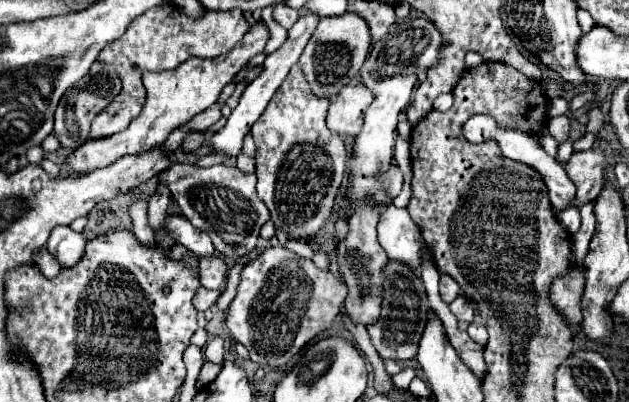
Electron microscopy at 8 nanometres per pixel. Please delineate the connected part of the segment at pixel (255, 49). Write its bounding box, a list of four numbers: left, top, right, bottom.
[66,20,270,174]

